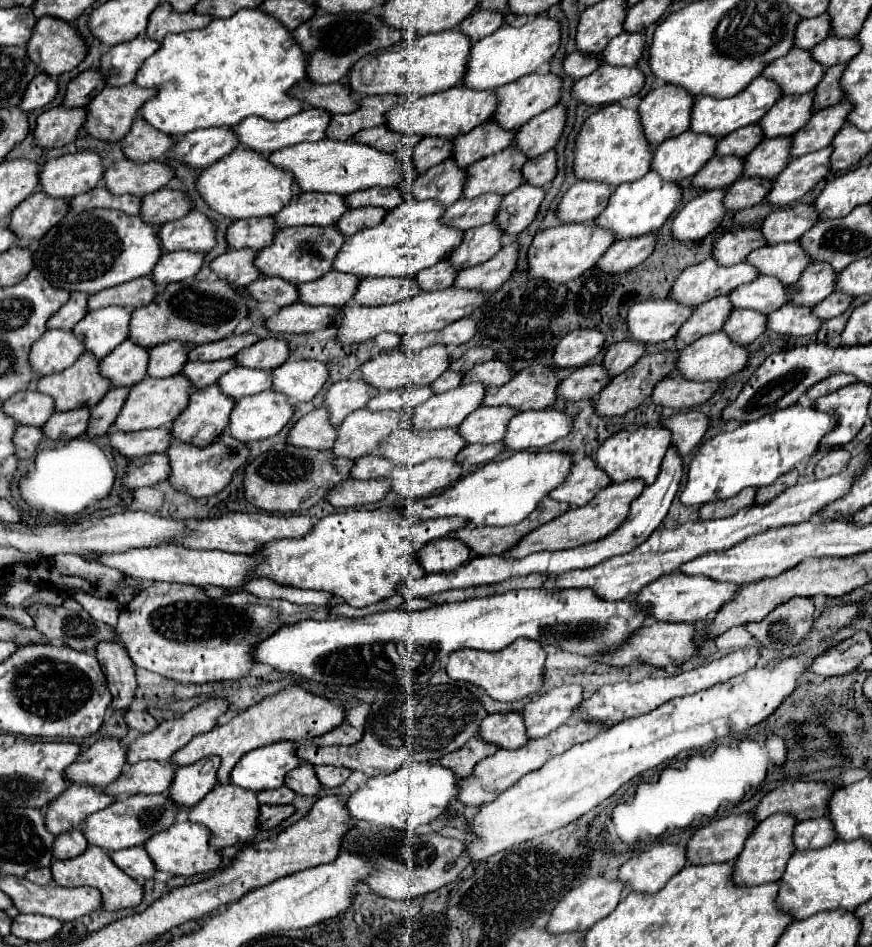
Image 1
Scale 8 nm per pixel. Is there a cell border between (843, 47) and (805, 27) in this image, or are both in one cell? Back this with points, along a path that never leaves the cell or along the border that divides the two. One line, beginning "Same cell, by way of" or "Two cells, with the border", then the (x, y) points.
Two cells, with the border (811, 50), (812, 48), (814, 48), (814, 46), (817, 46), (818, 44), (825, 42), (831, 35), (833, 35)

